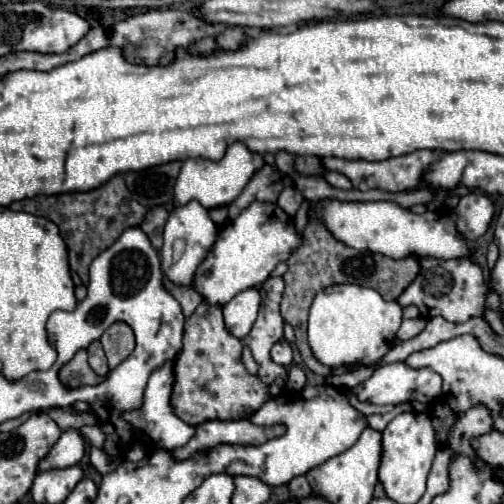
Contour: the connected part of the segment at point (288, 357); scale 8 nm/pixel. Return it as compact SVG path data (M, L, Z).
M280 339L274 347L272 347L272 359L278 365L290 365L292 363L292 347L286 339Z

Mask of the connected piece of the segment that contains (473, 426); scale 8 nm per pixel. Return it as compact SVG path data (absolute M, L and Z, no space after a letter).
M474 407L472 411L468 411L468 415L456 417L456 423L448 437L448 447L452 447L454 451L468 451L468 455L476 455L468 439L472 439L472 435L482 435L484 431L492 431L490 411L484 407Z

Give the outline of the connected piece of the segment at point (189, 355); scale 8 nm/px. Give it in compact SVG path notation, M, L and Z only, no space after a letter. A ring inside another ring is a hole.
M200 303L186 319L184 347L176 357L174 375L172 407L174 413L188 425L200 425L212 419L248 419L272 397L270 385L258 375L246 371L242 363L242 341L226 331L220 307L208 303Z

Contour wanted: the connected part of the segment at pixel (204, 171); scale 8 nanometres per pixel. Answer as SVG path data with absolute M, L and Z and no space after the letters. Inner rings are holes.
M234 143L232 147L228 147L224 159L220 159L220 161L208 161L208 159L200 159L200 157L186 159L182 163L180 175L174 185L174 205L180 207L190 201L198 201L206 209L230 205L242 193L242 189L248 185L248 181L254 177L254 173L260 171L262 167L264 167L262 155L258 157L256 153L248 151L248 147L244 147L244 143Z

